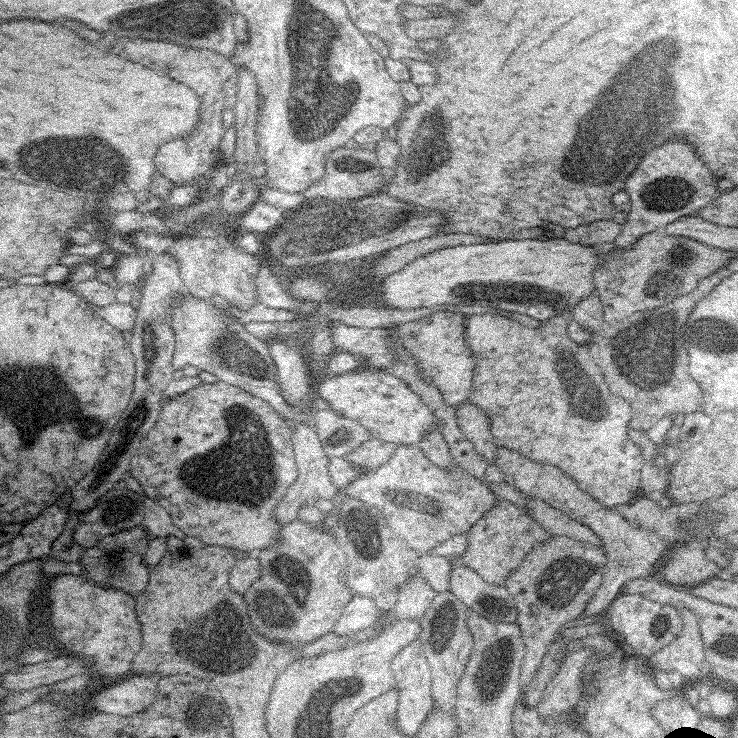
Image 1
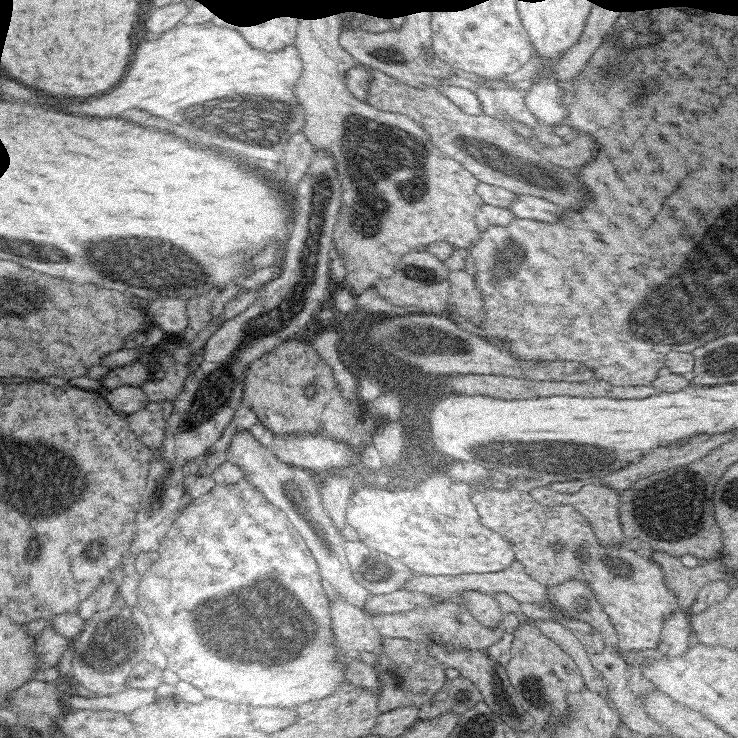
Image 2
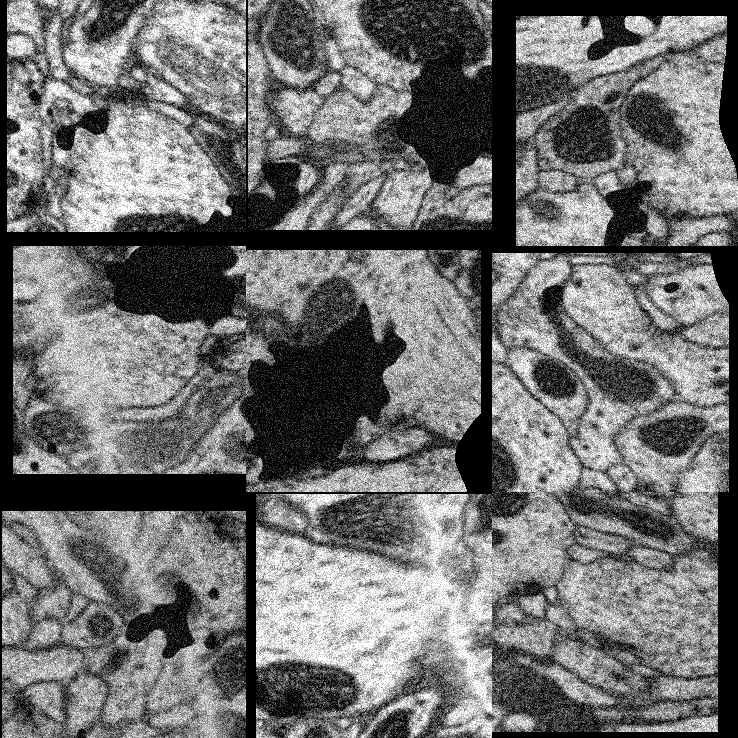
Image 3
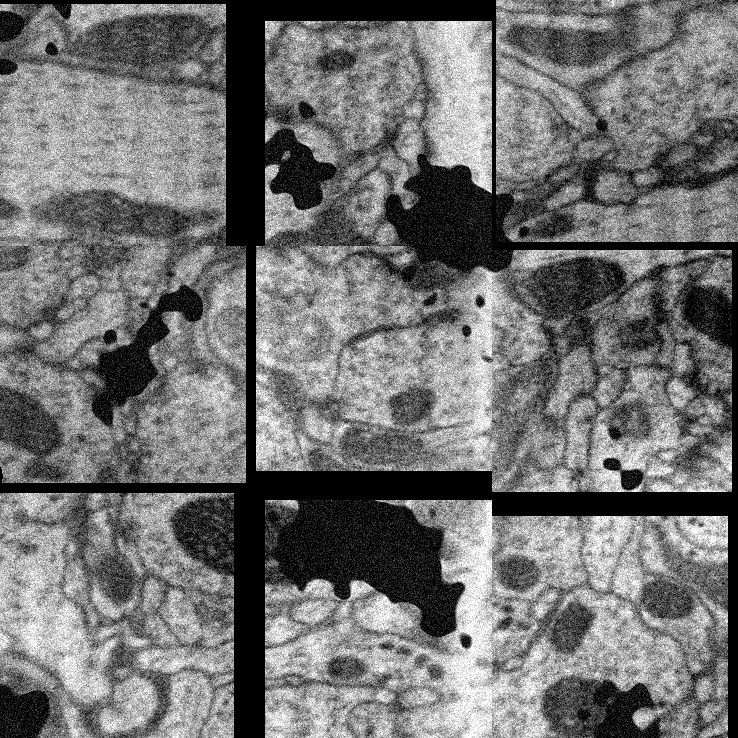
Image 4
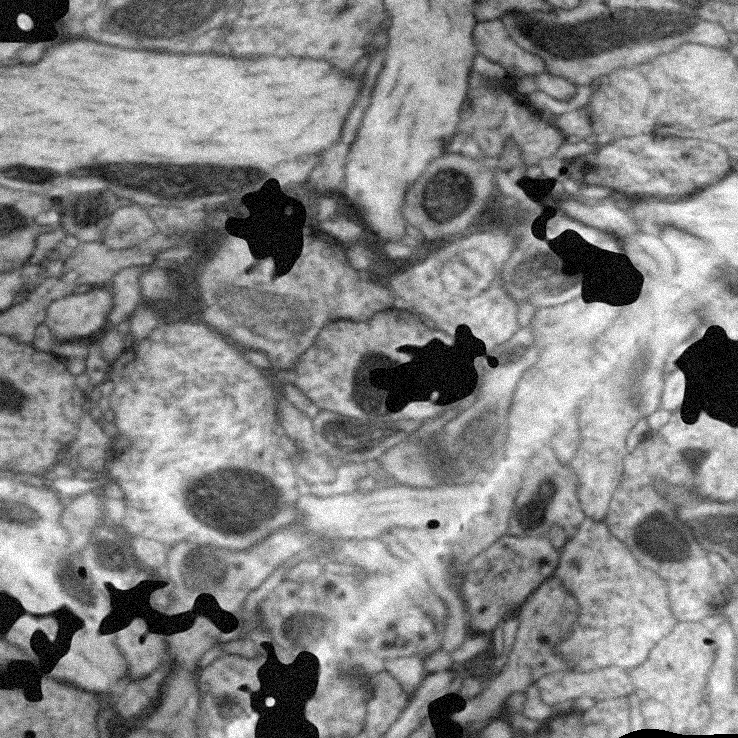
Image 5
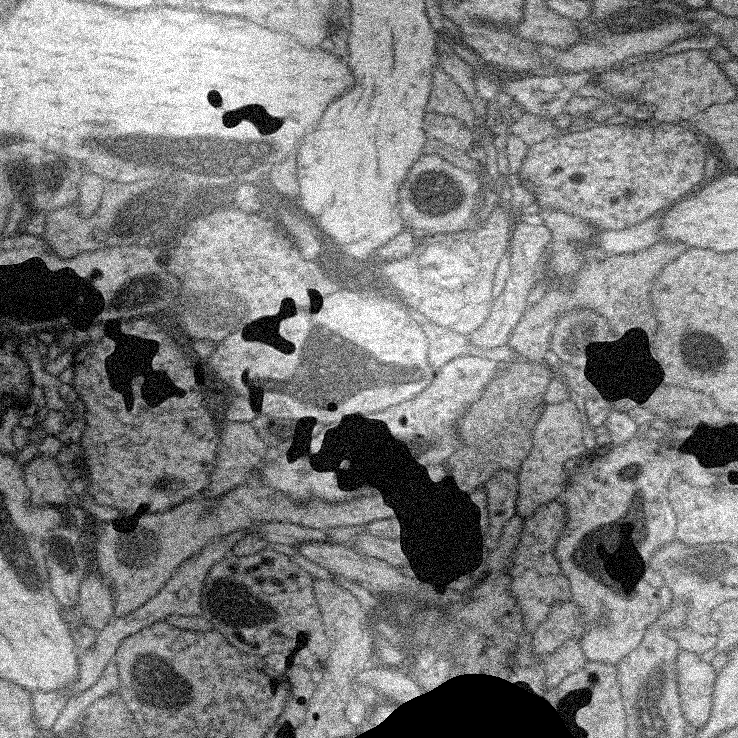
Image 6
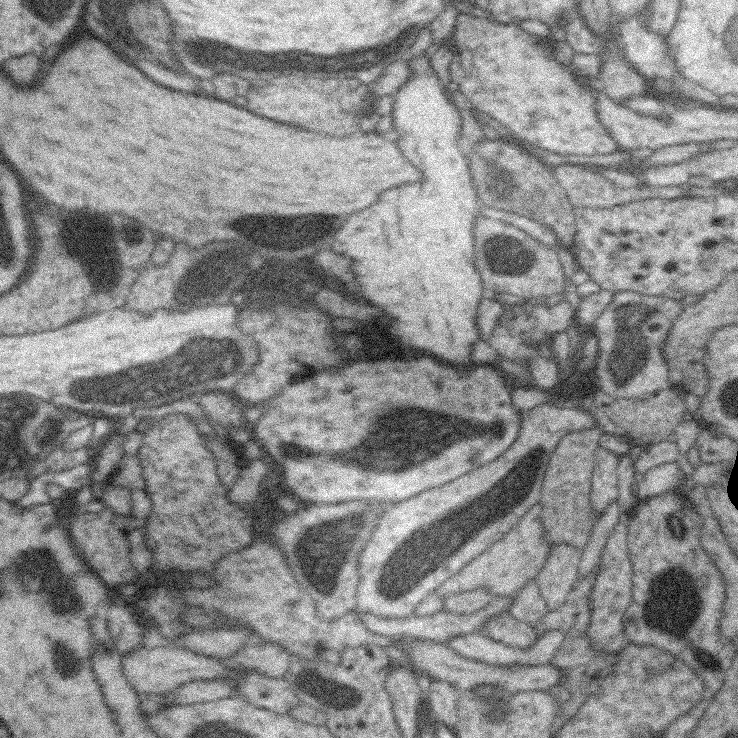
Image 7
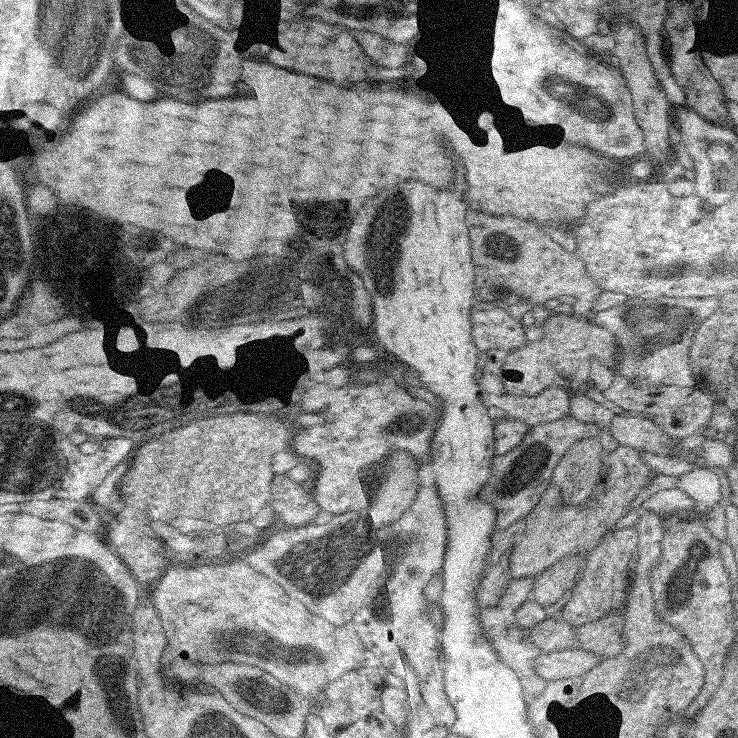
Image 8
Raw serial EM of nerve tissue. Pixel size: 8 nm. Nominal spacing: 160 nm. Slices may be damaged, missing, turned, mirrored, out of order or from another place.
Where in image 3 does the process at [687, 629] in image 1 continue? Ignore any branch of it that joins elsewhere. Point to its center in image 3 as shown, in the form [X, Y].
[616, 389]

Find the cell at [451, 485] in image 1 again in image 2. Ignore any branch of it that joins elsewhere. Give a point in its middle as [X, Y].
[452, 625]

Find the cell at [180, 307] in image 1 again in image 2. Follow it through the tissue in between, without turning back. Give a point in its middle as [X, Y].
[292, 490]

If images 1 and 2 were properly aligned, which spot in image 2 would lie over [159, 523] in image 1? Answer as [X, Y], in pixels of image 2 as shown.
[159, 660]

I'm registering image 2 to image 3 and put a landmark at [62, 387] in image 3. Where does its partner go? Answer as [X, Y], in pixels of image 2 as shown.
[379, 536]

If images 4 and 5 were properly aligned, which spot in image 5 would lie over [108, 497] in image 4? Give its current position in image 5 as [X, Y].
[91, 456]

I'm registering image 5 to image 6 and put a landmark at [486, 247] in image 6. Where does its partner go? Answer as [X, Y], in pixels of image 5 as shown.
[508, 256]

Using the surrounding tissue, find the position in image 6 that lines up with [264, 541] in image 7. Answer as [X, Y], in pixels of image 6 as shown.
[211, 464]

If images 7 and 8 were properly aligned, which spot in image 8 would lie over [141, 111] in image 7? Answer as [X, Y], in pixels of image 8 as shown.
[162, 128]

